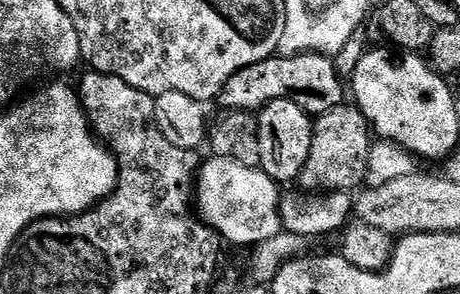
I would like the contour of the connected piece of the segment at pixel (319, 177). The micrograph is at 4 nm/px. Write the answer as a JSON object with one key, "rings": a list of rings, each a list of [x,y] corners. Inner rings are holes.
{"rings":[[[351,102],[339,104],[314,121],[309,156],[299,174],[298,187],[304,192],[321,193],[354,189],[354,184],[364,179],[372,143],[372,129],[360,108]]]}

